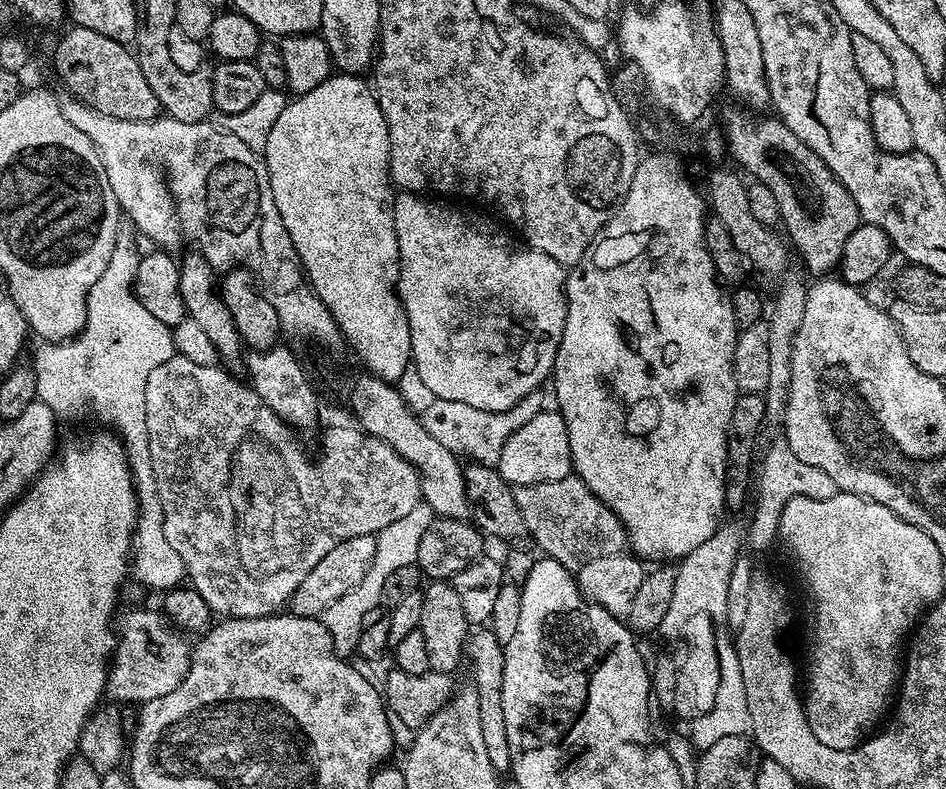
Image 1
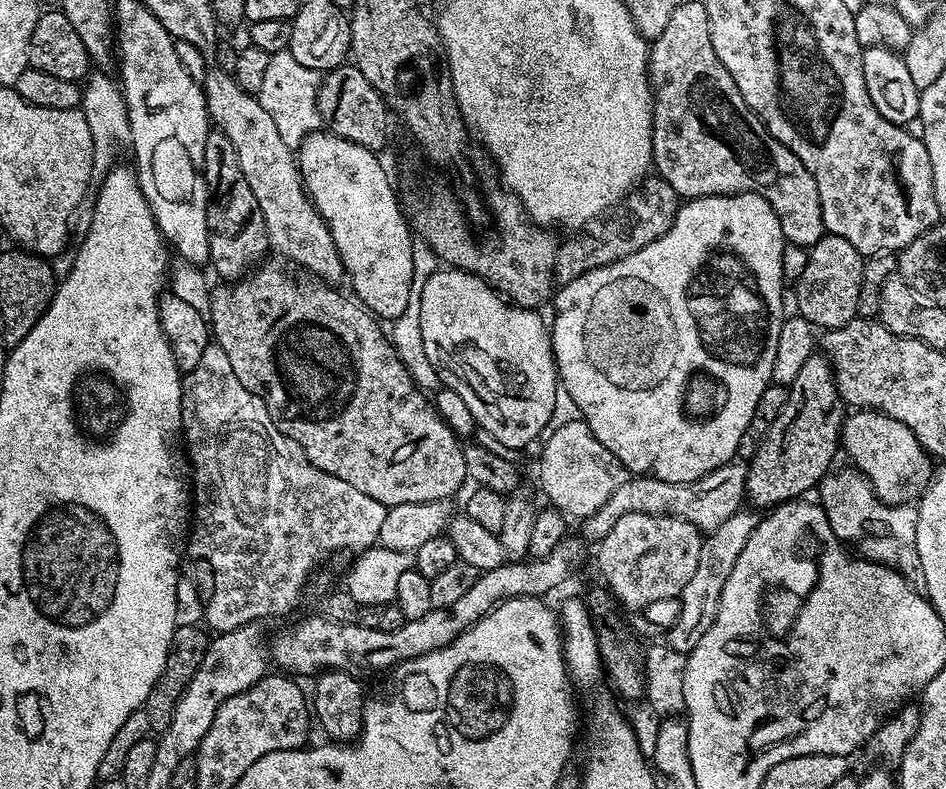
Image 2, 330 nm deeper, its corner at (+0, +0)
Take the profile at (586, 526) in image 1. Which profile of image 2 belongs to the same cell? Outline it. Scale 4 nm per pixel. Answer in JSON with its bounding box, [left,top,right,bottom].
[583,462,748,542]

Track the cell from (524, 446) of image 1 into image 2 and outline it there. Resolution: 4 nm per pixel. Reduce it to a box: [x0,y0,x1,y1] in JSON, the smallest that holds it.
[540,419,626,518]

